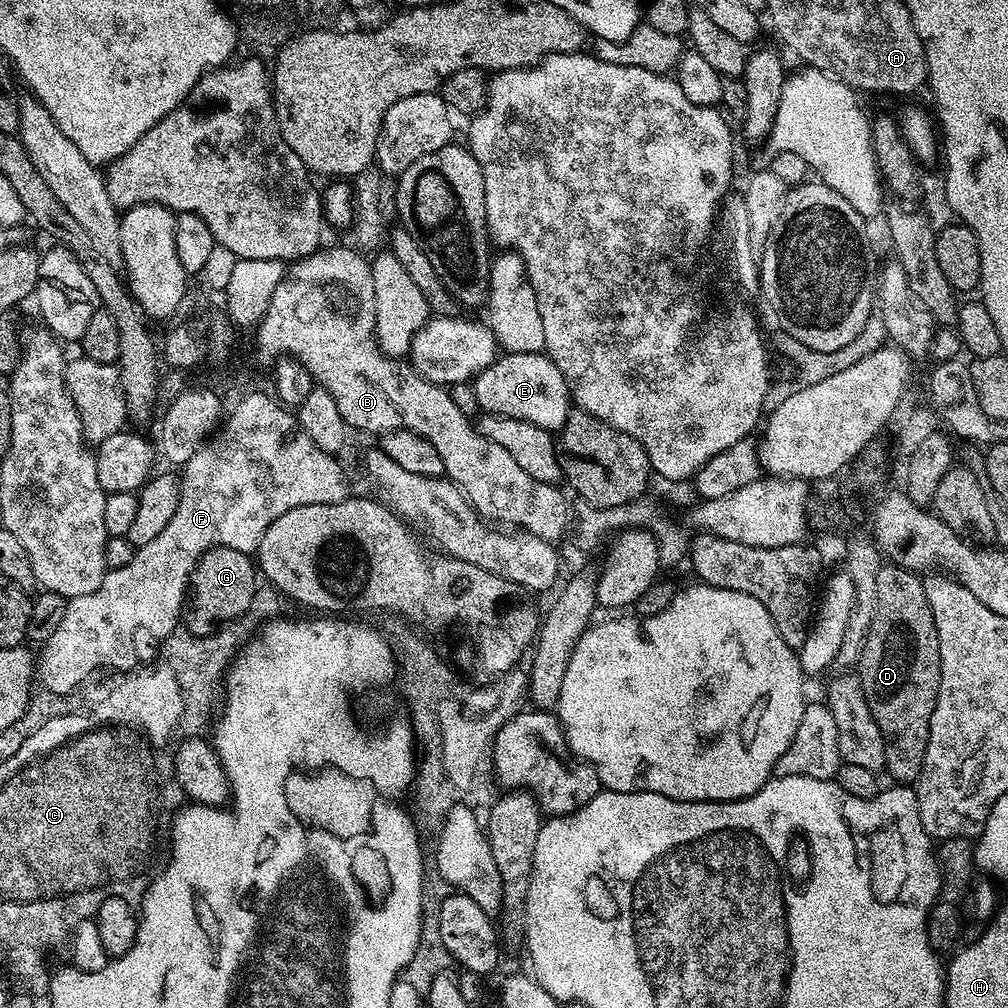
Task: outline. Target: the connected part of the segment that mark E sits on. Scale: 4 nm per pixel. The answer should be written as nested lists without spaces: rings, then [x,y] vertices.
[[[510,352],[501,355],[489,368],[484,369],[483,372],[475,377],[475,384],[476,400],[484,407],[483,411],[485,413],[508,416],[512,420],[530,422],[534,426],[549,430],[563,429],[564,423],[568,421],[570,411],[568,383],[564,381],[564,374],[560,370],[560,365],[544,352],[527,352],[526,354]]]

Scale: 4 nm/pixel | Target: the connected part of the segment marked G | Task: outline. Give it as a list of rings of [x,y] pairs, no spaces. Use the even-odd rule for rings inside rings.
[[[212,548],[204,552],[194,566],[192,579],[188,582],[186,607],[182,612],[182,624],[195,636],[204,637],[238,619],[250,606],[258,585],[258,568],[247,552],[234,548]]]

